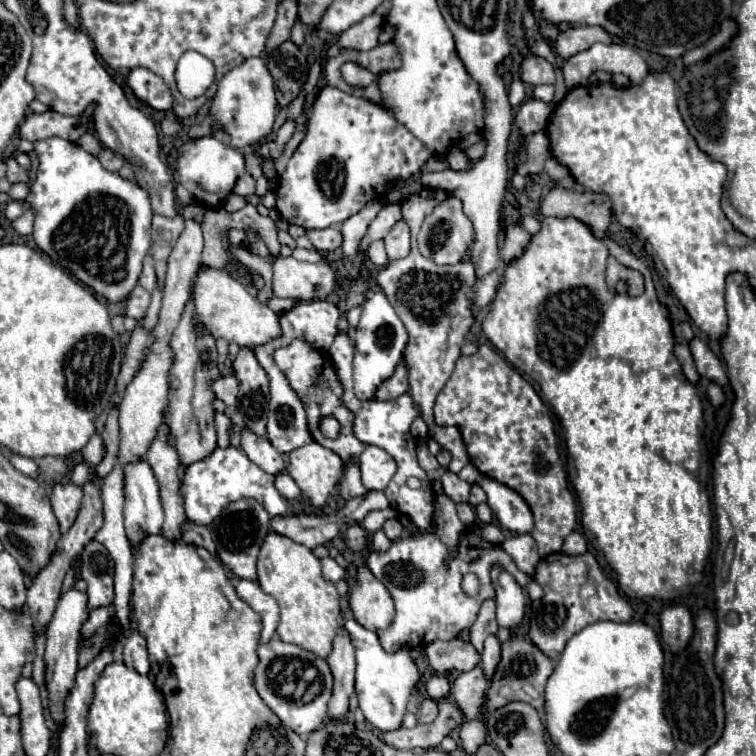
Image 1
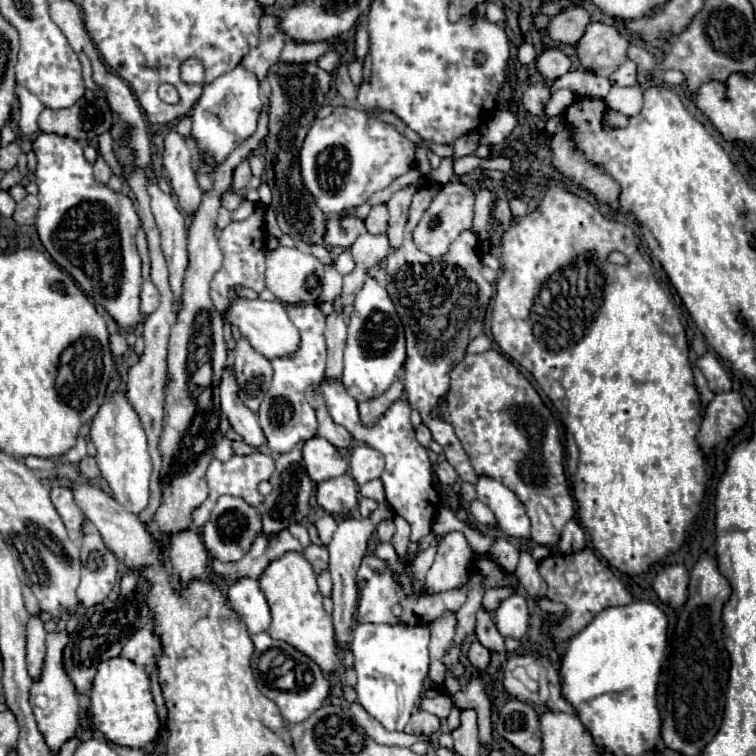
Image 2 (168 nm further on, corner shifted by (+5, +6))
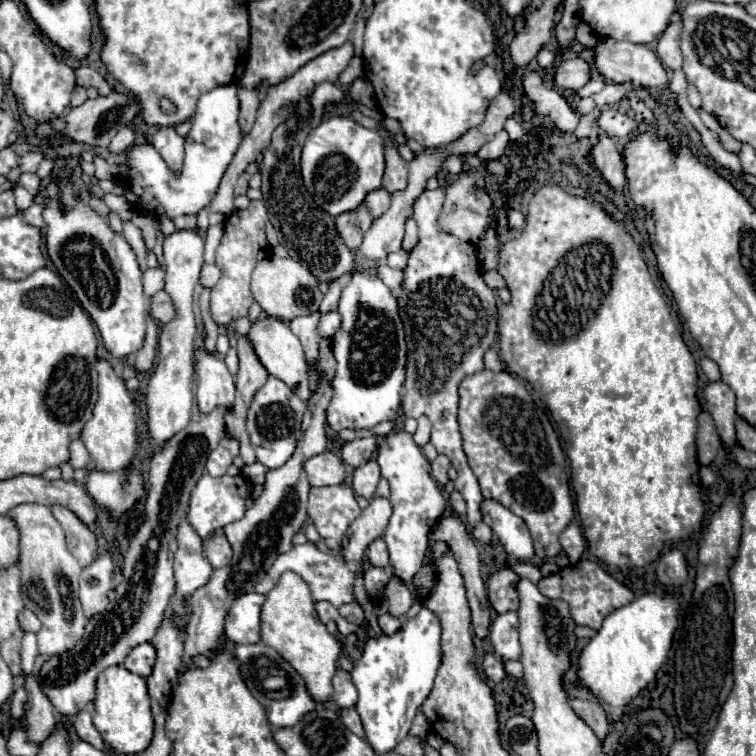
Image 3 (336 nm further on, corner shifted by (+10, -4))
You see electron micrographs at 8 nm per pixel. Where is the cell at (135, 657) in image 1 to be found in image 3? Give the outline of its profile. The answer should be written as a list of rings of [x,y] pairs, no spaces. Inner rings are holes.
[[[138,644],[124,660],[124,666],[138,674],[138,676],[148,676],[152,672],[152,666],[154,666],[154,660],[156,660],[156,652],[154,652],[154,646],[152,644]]]

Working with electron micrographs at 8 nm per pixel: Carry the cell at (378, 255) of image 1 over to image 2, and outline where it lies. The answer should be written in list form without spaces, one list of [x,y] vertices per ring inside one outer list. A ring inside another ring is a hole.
[[[375,204],[369,212],[369,216],[365,218],[367,232],[371,232],[371,234],[379,234],[379,232],[387,230],[387,222],[389,222],[387,204]]]

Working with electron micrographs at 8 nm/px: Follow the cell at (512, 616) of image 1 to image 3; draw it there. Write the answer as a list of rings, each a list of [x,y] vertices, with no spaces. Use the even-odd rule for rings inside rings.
[[[516,612],[498,614],[490,626],[490,640],[494,652],[504,660],[518,660],[520,658],[520,644],[518,644],[518,616]]]

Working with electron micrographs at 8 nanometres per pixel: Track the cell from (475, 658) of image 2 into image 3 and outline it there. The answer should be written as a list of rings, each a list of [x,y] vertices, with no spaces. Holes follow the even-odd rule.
[[[486,654],[484,660],[482,660],[482,670],[486,674],[486,678],[490,678],[492,682],[500,682],[506,672],[504,672],[504,664],[500,658],[494,658],[492,654]]]

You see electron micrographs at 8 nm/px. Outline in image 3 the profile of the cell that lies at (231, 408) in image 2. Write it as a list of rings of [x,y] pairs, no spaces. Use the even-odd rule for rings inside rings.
[[[202,350],[194,352],[196,374],[198,374],[198,406],[202,412],[212,412],[214,408],[234,410],[236,406],[236,388],[234,378],[228,372],[224,360],[208,356]]]

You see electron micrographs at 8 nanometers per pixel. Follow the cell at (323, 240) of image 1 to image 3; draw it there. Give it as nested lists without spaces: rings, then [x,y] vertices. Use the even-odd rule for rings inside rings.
[[[360,206],[354,212],[340,214],[334,222],[336,222],[338,234],[342,236],[342,240],[346,240],[346,246],[350,250],[356,250],[362,242],[364,232],[372,226],[372,216],[364,206]]]

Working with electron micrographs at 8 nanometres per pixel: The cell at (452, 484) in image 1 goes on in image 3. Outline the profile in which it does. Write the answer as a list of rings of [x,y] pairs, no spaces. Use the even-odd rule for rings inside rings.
[[[438,456],[432,462],[432,476],[440,486],[446,486],[448,482],[448,466],[450,466],[450,460],[446,456]]]

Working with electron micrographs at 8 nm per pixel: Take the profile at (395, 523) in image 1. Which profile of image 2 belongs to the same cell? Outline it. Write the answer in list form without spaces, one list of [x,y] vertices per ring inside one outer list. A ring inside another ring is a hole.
[[[385,520],[385,522],[381,522],[381,524],[377,526],[379,542],[391,542],[393,534],[395,534],[395,524],[393,524],[393,520]]]

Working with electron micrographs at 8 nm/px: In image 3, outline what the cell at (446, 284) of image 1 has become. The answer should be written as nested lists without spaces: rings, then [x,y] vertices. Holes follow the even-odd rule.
[[[444,188],[426,190],[414,202],[414,220],[418,224],[418,244],[410,250],[408,264],[402,270],[402,294],[398,296],[398,310],[404,322],[408,360],[406,360],[406,394],[402,398],[402,414],[410,418],[428,416],[432,422],[432,444],[438,454],[448,456],[456,468],[458,478],[454,488],[468,504],[468,524],[474,526],[480,514],[480,486],[472,474],[456,420],[458,412],[458,384],[464,376],[484,370],[484,350],[496,338],[498,310],[496,292],[482,280],[482,270],[476,258],[476,248],[456,236],[440,238],[438,214],[444,202]]]

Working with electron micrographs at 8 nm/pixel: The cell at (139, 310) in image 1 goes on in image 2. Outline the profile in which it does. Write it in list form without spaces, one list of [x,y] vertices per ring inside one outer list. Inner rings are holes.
[[[145,282],[141,290],[141,312],[147,316],[155,312],[157,306],[159,306],[159,290],[153,282]]]

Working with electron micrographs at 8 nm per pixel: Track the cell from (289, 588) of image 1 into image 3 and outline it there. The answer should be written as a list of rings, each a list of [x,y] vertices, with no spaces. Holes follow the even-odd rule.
[[[284,572],[278,584],[266,594],[262,606],[262,642],[272,646],[288,664],[296,668],[316,702],[326,702],[330,698],[332,676],[338,668],[342,646],[318,620],[310,588],[306,588],[306,582],[294,572]]]

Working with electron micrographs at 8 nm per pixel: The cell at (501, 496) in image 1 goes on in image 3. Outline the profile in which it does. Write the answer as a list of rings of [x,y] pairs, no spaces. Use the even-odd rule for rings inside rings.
[[[482,500],[482,520],[498,536],[508,556],[516,560],[530,560],[534,556],[532,538],[526,522],[514,516],[514,512],[510,512],[506,506],[498,504],[498,500]]]

